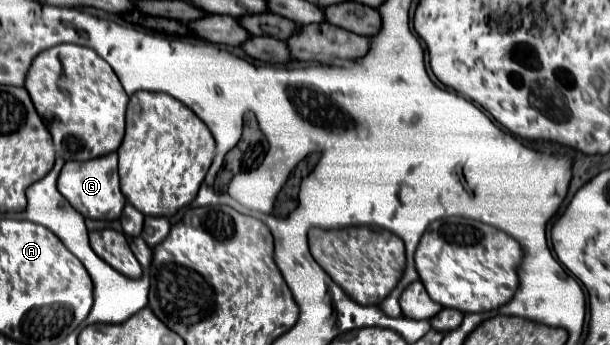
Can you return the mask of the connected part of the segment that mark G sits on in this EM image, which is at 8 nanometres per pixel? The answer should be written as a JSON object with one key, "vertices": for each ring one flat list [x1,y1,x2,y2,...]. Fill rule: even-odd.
{"vertices":[[117,153,95,157,89,161,67,161,59,175,59,193,85,217,91,219,117,219,125,207,125,197,119,189]]}

